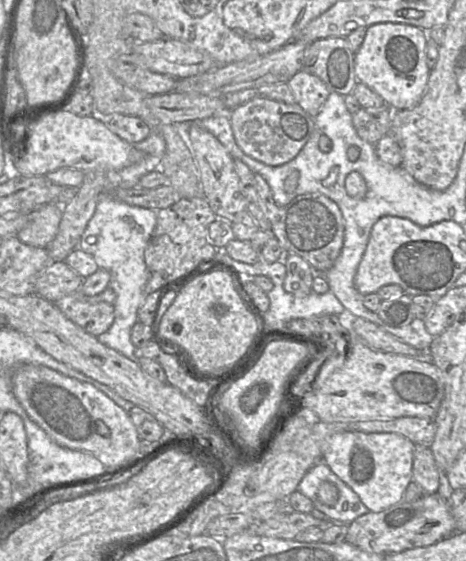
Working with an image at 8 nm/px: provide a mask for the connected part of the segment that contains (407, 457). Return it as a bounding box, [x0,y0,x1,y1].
[323,432,415,512]

